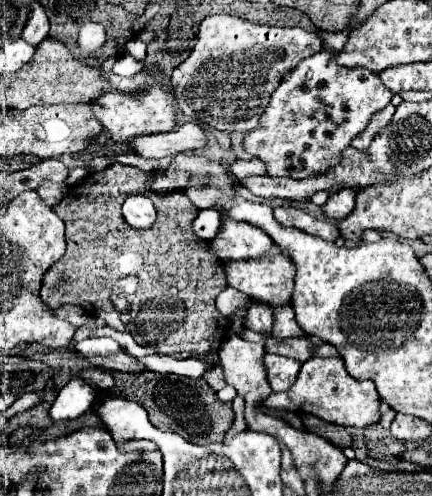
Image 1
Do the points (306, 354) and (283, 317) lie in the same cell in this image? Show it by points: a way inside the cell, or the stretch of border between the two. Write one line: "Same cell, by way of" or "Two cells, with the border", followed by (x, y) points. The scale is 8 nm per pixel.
Two cells, with the border (271, 335), (274, 335), (276, 338), (279, 339), (286, 339), (303, 337), (304, 334)

